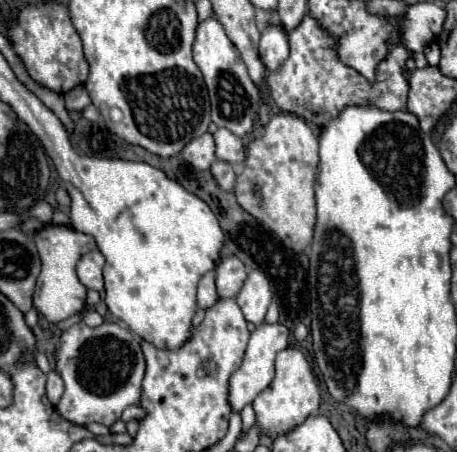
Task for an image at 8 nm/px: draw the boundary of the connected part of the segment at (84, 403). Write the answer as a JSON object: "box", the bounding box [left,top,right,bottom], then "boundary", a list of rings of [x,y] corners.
{"box":[55,321,145,427],"boundary":[[[105,321],[95,329],[75,323],[63,331],[57,345],[55,371],[65,383],[65,393],[55,409],[71,423],[103,423],[111,427],[125,407],[141,401],[145,359],[139,337],[117,323]]]}

